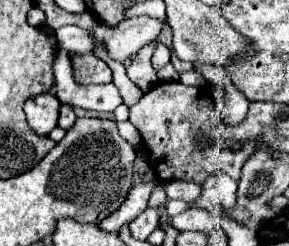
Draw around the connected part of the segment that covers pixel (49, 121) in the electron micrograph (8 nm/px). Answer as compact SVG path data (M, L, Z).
M48 92L40 94L36 98L30 98L24 106L28 124L38 136L48 136L56 128L58 110L60 110L58 98Z

